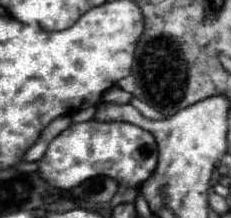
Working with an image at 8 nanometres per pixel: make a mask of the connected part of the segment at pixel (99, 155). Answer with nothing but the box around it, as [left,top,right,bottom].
[39,122,157,190]

